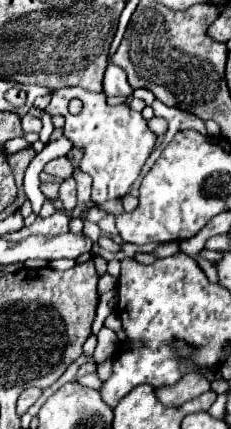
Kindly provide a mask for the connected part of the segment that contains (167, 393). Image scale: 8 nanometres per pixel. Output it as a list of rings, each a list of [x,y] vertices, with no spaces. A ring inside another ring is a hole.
[[[186,374],[174,388],[158,388],[156,396],[166,406],[180,406],[210,390],[210,382],[202,374]]]

